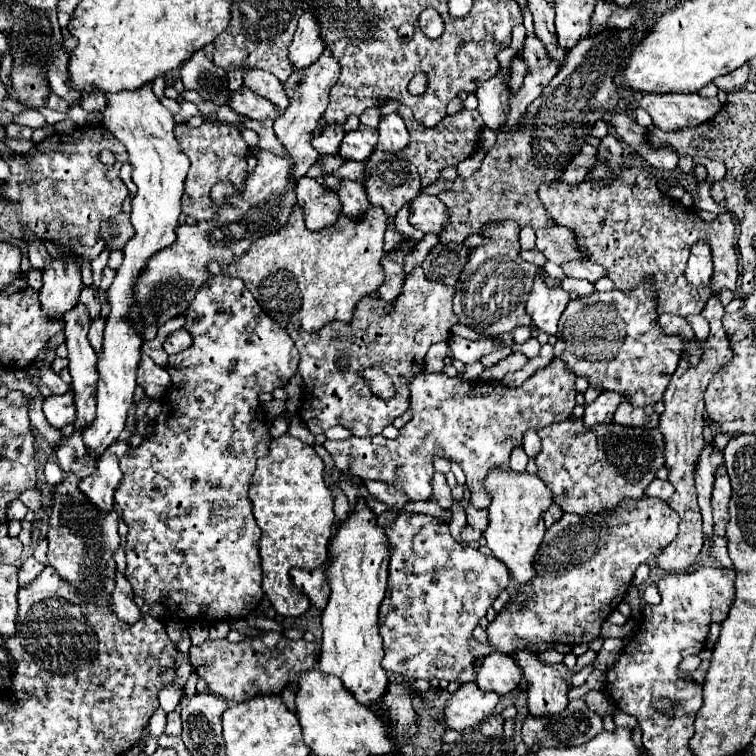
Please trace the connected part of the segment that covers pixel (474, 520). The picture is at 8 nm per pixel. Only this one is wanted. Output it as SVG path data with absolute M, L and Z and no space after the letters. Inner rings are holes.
M470 504L466 508L466 516L468 516L468 524L480 532L486 532L488 528L488 510L474 510L474 506Z

